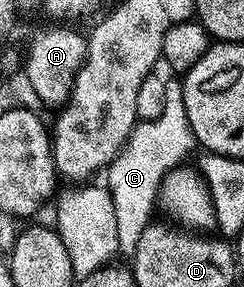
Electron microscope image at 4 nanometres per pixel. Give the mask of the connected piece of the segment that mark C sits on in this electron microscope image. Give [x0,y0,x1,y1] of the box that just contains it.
[107,80,197,256]

